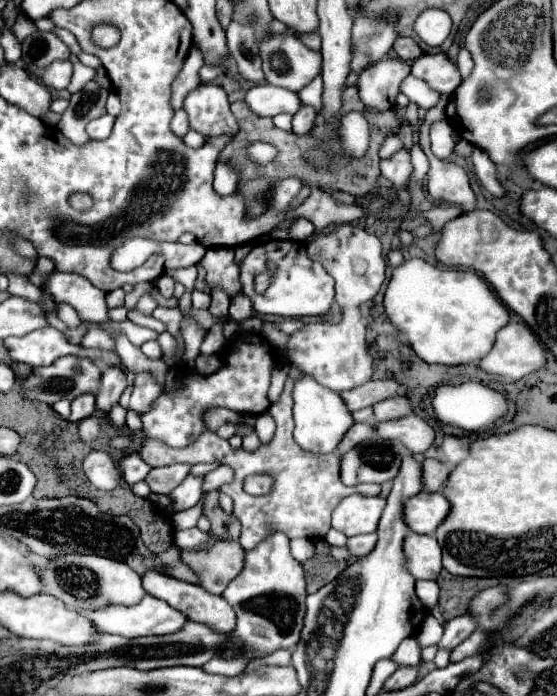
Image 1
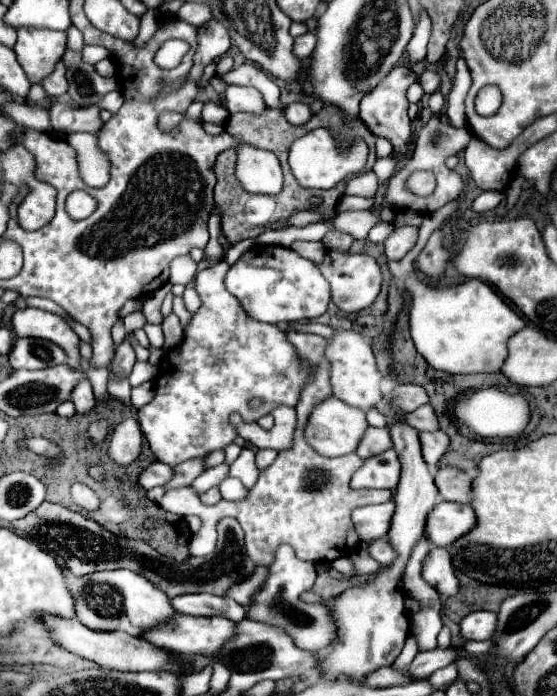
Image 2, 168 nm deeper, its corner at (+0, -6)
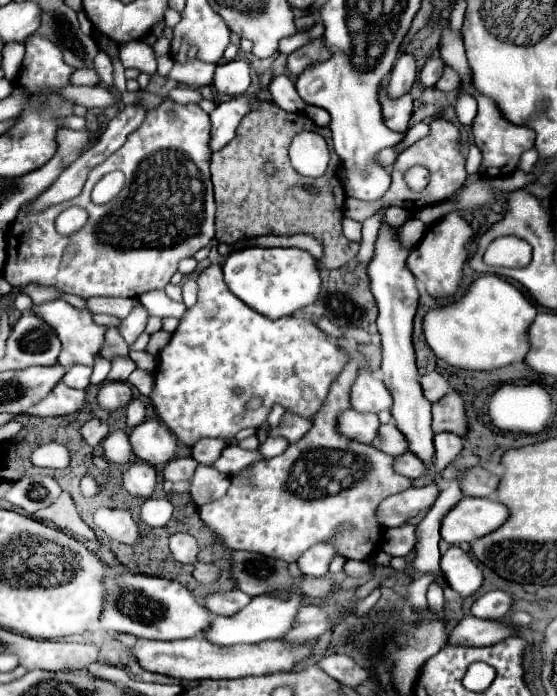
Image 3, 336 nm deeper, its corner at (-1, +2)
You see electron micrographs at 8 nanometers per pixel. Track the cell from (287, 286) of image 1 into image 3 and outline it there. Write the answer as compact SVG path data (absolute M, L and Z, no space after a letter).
M248 247L234 251L224 261L224 281L228 289L254 311L280 319L314 303L320 293L320 271L308 251L296 247Z

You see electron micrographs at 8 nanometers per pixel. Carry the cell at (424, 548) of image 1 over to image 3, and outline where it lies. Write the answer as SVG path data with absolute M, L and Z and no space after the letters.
M452 545L442 555L440 569L444 571L448 585L462 597L472 597L484 583L484 575L482 575L482 569L478 567L476 559L468 551L464 551L456 545Z

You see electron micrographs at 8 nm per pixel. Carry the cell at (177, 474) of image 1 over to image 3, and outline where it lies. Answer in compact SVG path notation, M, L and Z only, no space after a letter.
M200 439L192 447L192 457L202 465L212 465L220 457L220 451L224 451L226 445L232 445L232 441L234 439Z

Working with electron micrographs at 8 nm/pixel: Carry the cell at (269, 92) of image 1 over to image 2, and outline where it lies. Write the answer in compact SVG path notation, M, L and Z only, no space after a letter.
M237 85L227 87L225 107L229 109L229 113L245 111L245 113L253 113L253 115L261 115L267 109L259 91L255 91L253 87L237 87Z

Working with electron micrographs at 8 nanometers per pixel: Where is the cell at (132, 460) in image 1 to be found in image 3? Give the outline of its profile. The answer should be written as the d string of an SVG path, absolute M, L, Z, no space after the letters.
M176 457L174 461L170 461L166 467L164 467L164 479L170 479L170 481L190 481L194 477L194 471L196 471L196 459L192 457Z

